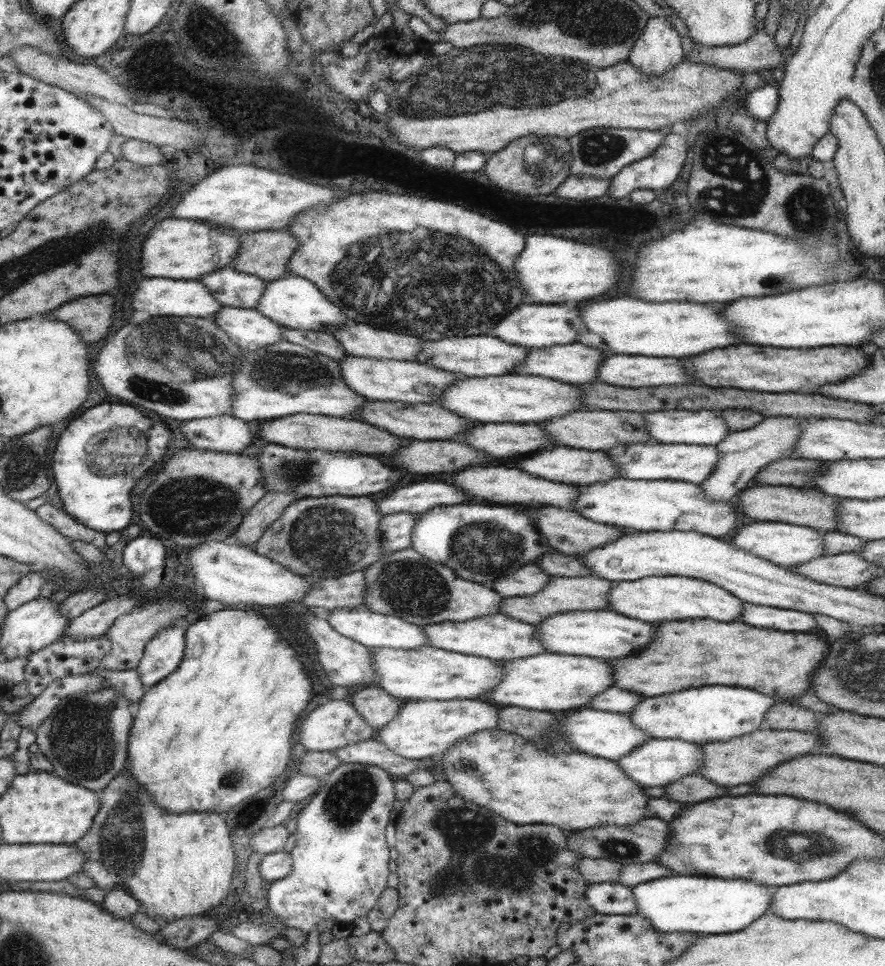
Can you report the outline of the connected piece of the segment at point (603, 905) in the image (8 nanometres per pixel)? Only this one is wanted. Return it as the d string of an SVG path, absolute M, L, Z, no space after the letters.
M591 882L585 891L585 899L595 914L633 915L637 910L630 888L622 884Z

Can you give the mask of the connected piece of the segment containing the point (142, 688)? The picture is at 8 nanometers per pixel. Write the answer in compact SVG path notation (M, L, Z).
M101 667L94 670L93 674L105 678L107 684L111 685L111 689L115 689L117 693L126 696L133 704L140 704L144 699L145 692L151 688L141 682L141 676L139 676L137 669L105 670L105 668Z

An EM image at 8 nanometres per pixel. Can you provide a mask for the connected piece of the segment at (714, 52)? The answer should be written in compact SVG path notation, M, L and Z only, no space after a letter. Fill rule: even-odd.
M758 31L747 40L731 46L702 46L686 55L686 59L743 73L759 73L759 70L785 66L786 59L781 55L782 49L767 33Z

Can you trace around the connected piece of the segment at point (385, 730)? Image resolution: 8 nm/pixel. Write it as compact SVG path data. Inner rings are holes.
M481 699L415 700L404 702L396 718L375 730L373 740L381 742L395 756L411 760L436 758L462 738L482 730L493 730L500 722L499 706Z

